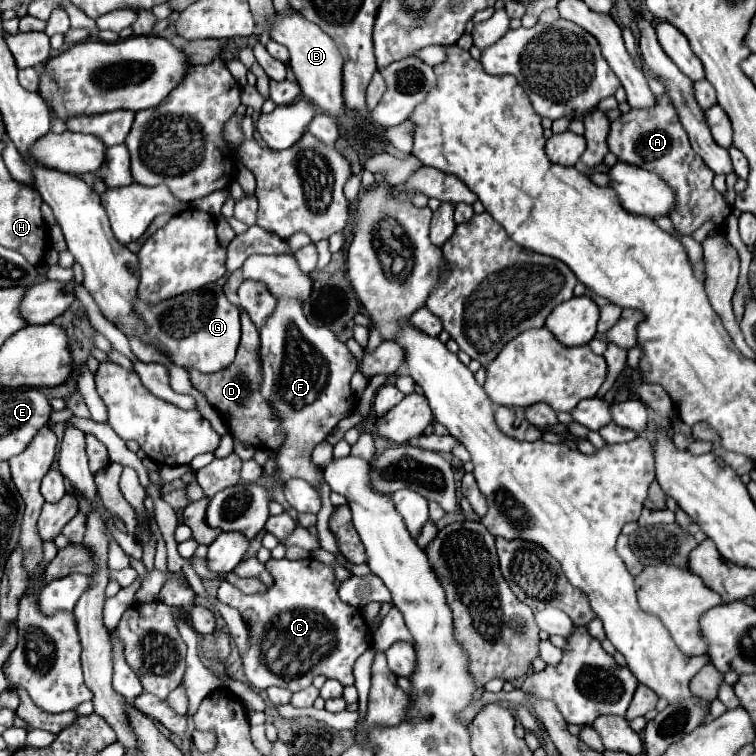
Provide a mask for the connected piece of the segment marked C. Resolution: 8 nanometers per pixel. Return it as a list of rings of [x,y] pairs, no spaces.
[[[279,559],[267,563],[269,573],[275,579],[275,585],[267,589],[263,595],[243,595],[237,587],[224,580],[218,591],[217,599],[229,607],[235,607],[249,631],[249,649],[243,655],[243,671],[247,681],[257,689],[267,689],[271,685],[285,687],[293,693],[309,687],[317,675],[325,675],[327,679],[337,679],[343,685],[353,685],[353,663],[355,659],[373,645],[371,631],[359,609],[345,605],[335,589],[335,571],[331,565],[323,565],[321,561],[307,559]]]

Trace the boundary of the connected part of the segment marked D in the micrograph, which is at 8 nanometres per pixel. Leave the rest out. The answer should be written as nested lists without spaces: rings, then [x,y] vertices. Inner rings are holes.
[[[241,309],[241,343],[237,349],[235,361],[225,367],[225,371],[217,371],[213,375],[205,375],[199,371],[189,371],[191,383],[195,389],[199,389],[207,401],[223,415],[227,427],[245,443],[257,447],[257,449],[279,449],[285,435],[279,429],[279,421],[273,417],[271,405],[261,399],[259,393],[259,381],[261,381],[261,367],[259,367],[259,329],[251,323],[249,315]]]

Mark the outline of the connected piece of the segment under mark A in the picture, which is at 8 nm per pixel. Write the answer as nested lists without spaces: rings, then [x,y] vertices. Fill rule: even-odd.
[[[667,91],[657,97],[657,103],[649,109],[629,109],[627,113],[621,113],[611,123],[607,145],[617,159],[643,167],[673,187],[673,193],[677,195],[677,209],[669,215],[669,219],[681,235],[691,235],[709,219],[719,225],[731,215],[723,195],[713,187],[715,173],[705,167],[703,159],[691,149],[689,137]]]

